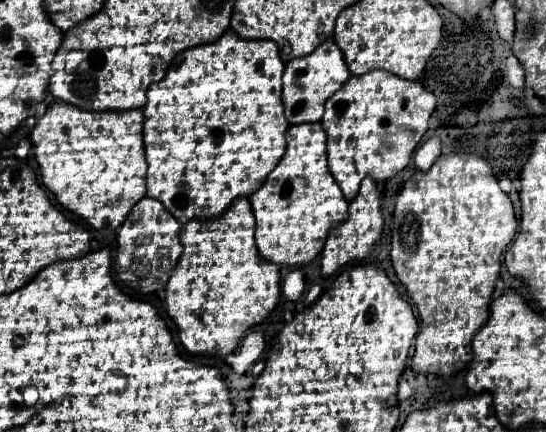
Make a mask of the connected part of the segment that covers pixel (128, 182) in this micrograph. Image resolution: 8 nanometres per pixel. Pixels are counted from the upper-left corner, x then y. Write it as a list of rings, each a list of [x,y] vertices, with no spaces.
[[[53,104],[47,108],[31,132],[33,154],[39,164],[41,182],[55,196],[55,200],[69,212],[87,220],[101,234],[109,234],[119,228],[129,210],[145,196],[145,146],[143,141],[143,110],[137,112],[105,112],[105,116],[89,116],[89,112],[77,112],[69,104]]]

